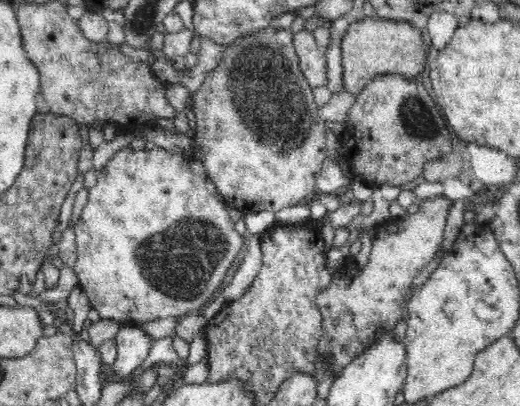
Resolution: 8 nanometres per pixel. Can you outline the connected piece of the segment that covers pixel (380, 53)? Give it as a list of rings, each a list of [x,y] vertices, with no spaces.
[[[364,17],[352,23],[342,37],[342,85],[344,90],[356,96],[362,89],[366,88],[376,76],[386,74],[400,74],[404,77],[419,79],[420,74],[425,70],[425,65],[430,62],[432,51],[424,42],[423,35],[418,27],[402,21],[392,21],[389,19],[379,19],[374,17]]]

